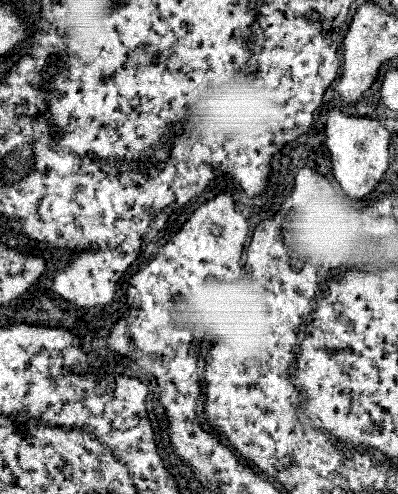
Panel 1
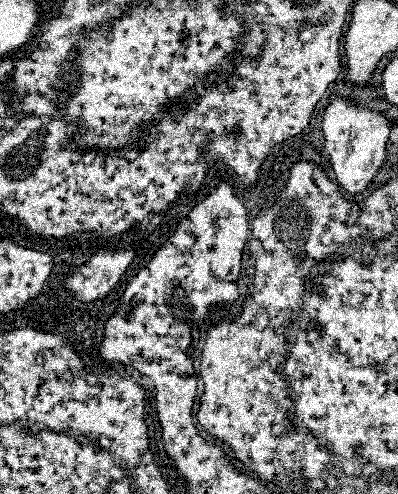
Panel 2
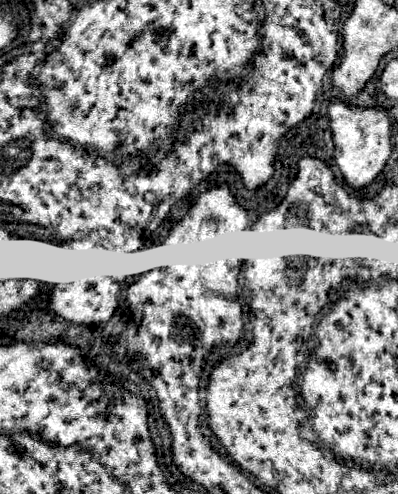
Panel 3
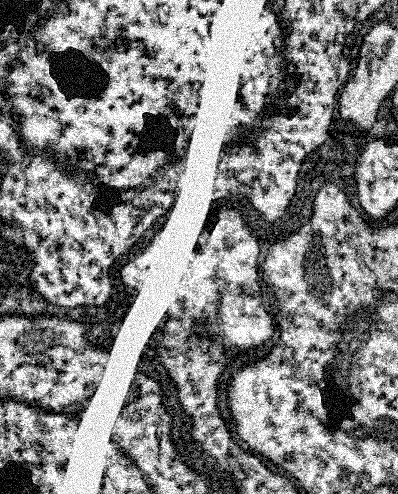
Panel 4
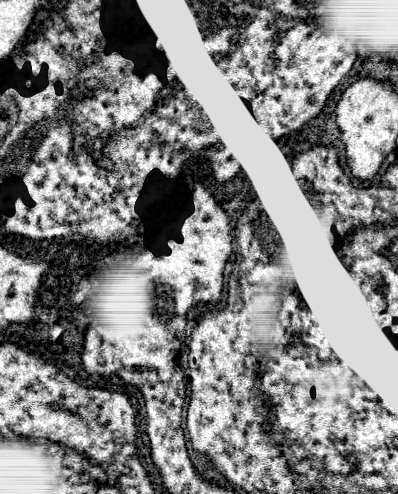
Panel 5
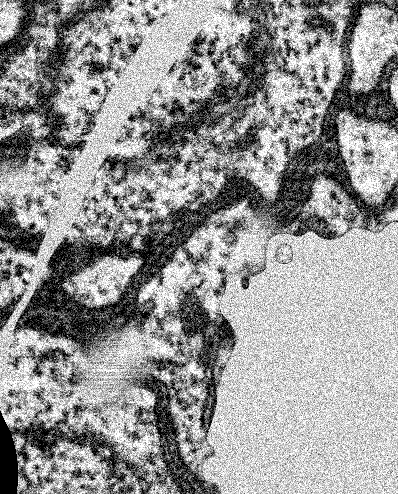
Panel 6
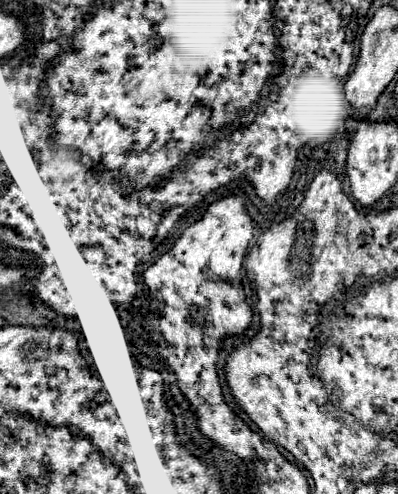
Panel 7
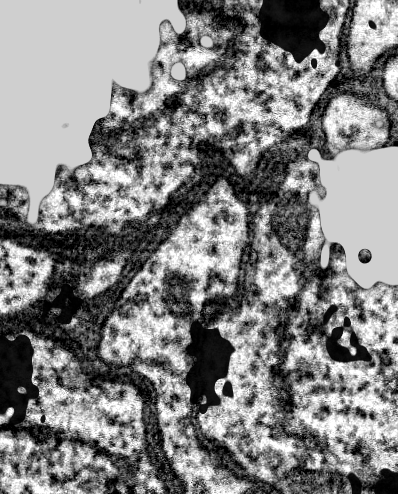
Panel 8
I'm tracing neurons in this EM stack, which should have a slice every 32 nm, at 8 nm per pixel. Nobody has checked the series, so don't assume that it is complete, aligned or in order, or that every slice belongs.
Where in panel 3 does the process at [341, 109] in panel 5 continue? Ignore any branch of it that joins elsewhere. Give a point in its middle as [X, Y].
[362, 136]

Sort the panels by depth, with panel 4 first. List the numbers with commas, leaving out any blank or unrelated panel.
4, 7, 3, 1, 6, 2, 8, 5

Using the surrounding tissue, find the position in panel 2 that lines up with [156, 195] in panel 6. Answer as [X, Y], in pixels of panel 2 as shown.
[149, 191]

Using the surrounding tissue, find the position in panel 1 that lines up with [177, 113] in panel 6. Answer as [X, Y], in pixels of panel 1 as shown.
[165, 106]

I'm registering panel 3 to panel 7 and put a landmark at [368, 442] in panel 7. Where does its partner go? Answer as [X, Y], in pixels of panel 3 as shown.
[354, 469]

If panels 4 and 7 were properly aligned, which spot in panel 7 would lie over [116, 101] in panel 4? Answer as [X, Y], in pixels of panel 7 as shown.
[145, 98]

